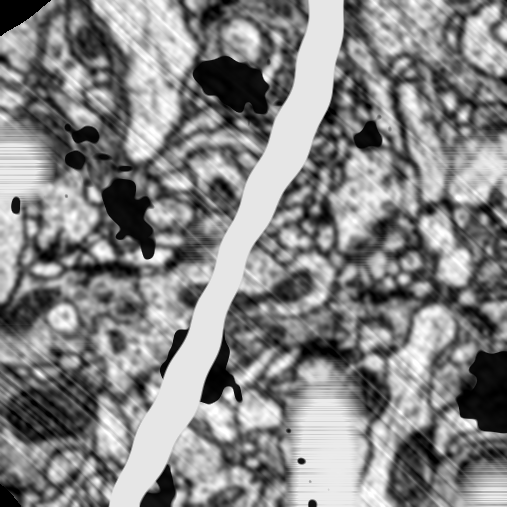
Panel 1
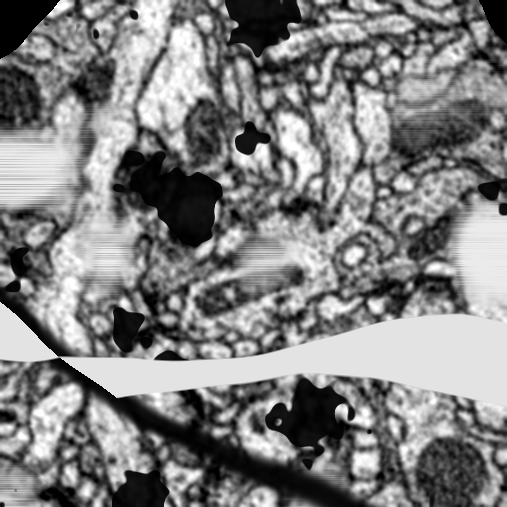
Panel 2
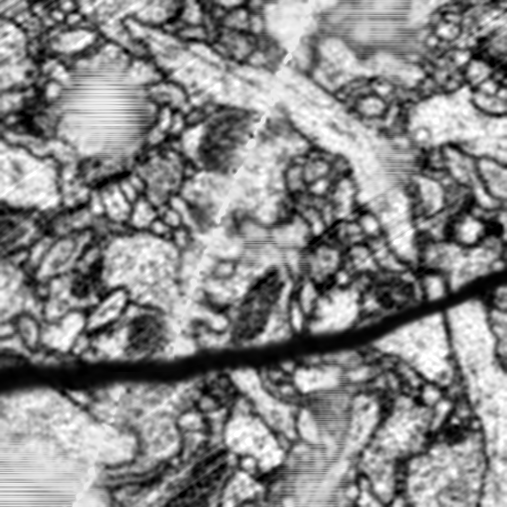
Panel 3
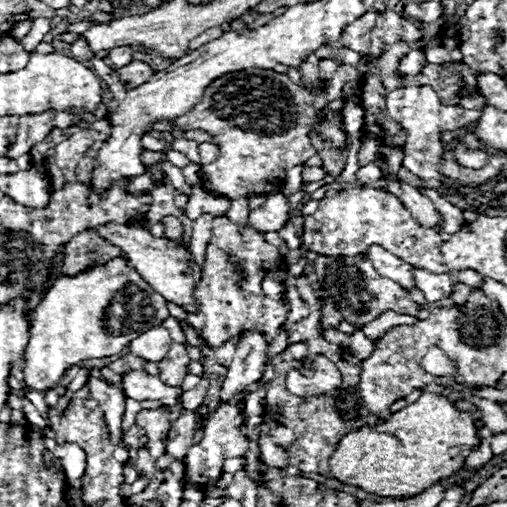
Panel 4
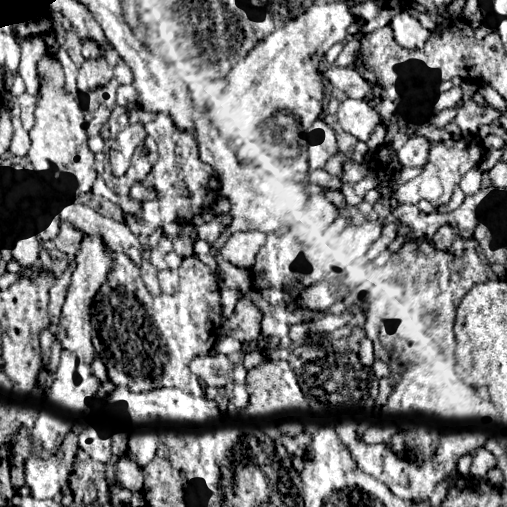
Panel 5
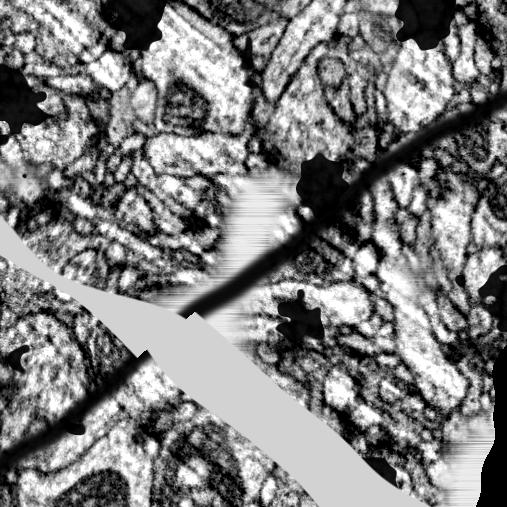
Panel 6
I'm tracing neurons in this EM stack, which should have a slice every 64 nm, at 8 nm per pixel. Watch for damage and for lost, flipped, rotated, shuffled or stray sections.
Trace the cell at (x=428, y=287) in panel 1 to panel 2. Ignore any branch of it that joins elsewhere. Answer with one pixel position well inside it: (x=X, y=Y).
(x=96, y=291)

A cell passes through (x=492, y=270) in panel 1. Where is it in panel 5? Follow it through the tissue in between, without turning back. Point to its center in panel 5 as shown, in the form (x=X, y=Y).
(x=69, y=240)

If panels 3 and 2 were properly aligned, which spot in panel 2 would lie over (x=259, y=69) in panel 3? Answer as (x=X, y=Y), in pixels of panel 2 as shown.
(x=91, y=435)

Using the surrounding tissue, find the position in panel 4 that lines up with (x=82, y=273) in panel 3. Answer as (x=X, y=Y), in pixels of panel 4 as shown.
(x=408, y=228)

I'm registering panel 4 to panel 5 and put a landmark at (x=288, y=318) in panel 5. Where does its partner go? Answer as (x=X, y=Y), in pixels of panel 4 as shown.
(x=278, y=260)

